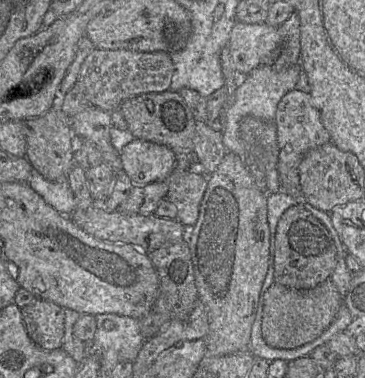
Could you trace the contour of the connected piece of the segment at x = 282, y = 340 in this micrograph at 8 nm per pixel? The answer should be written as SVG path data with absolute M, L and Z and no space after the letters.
M331 279L306 290L273 283L264 294L262 337L273 348L301 347L314 341L331 325L343 302L343 297Z

